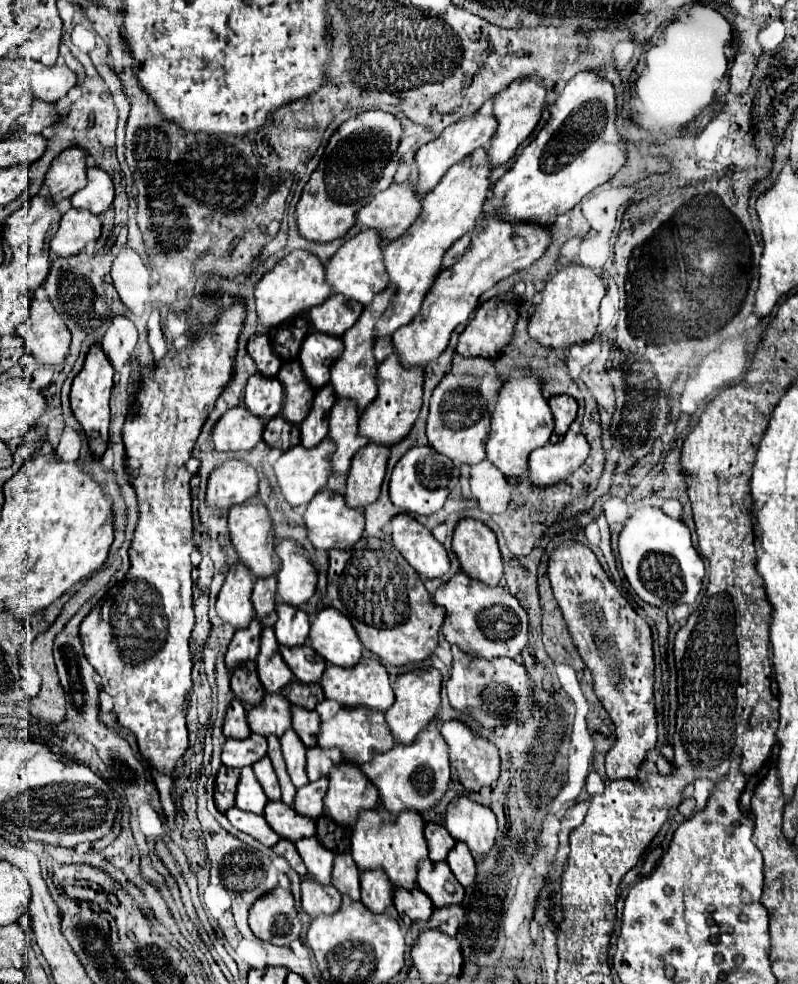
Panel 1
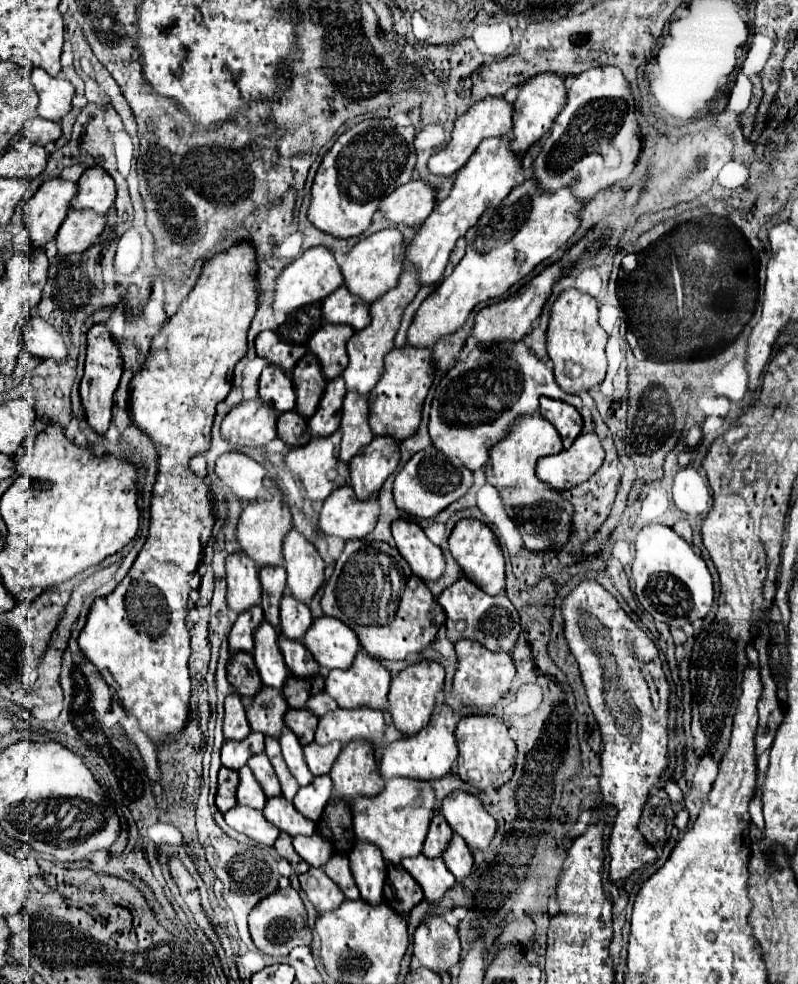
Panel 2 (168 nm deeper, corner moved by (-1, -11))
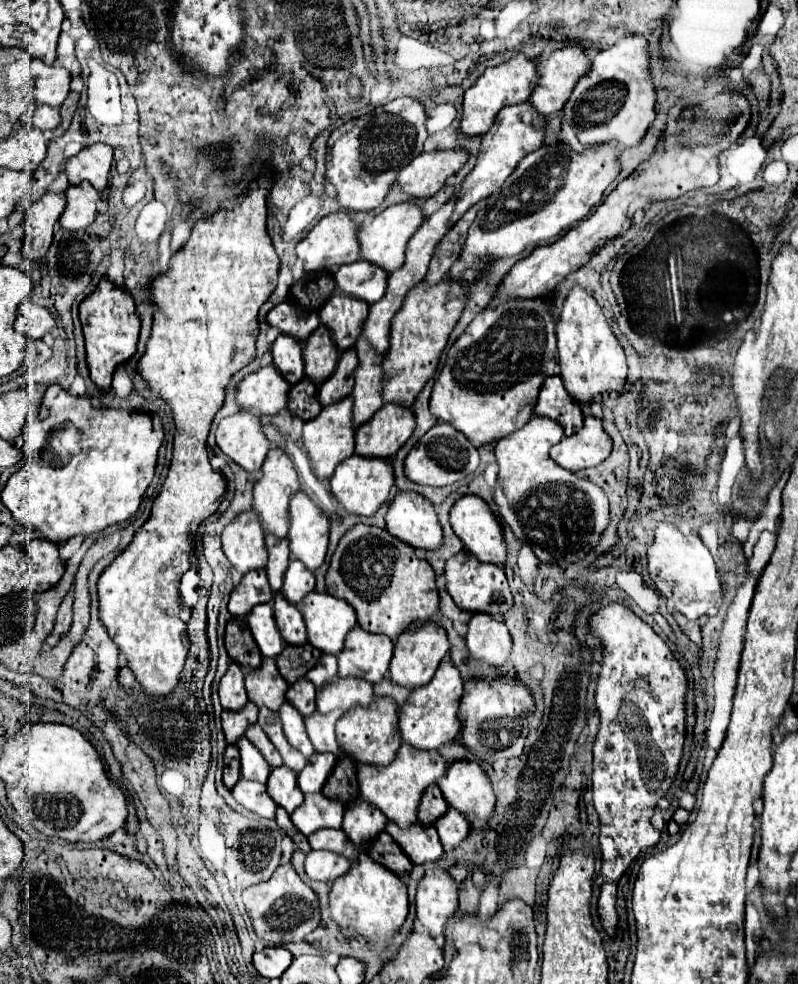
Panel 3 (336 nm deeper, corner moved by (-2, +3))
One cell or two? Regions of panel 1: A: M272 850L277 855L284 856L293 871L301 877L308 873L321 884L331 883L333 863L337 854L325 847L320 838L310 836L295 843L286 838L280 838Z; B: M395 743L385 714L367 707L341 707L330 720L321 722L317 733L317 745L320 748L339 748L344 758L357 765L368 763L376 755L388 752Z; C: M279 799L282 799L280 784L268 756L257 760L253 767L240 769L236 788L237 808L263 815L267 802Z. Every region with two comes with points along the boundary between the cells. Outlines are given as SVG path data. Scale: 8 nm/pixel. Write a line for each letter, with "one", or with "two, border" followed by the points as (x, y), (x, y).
A: two, border (295, 843), (295, 850), (308, 872)
B: one
C: two, border (252, 767), (252, 772), (268, 800)

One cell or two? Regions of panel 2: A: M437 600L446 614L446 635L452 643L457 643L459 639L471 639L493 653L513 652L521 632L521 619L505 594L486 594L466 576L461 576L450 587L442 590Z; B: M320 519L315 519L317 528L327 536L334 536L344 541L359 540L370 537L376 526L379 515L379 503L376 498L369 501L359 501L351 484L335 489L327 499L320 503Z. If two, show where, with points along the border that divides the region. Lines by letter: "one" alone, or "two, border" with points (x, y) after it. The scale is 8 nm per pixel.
A: one
B: one

